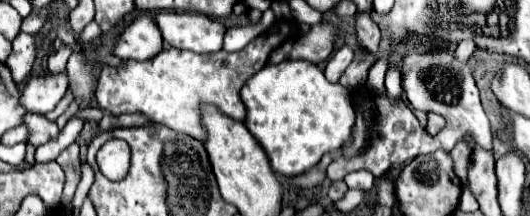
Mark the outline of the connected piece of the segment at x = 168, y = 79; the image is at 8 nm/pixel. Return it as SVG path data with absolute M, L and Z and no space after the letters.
M279 19L265 33L253 39L239 52L217 51L199 55L193 51L179 51L175 47L165 47L157 57L149 61L125 61L123 67L103 67L99 89L95 91L101 109L123 115L141 113L151 123L167 125L177 133L191 135L199 141L207 139L207 131L201 125L201 105L211 103L219 107L227 117L235 121L245 121L245 105L241 101L241 87L245 81L267 65L267 57L283 41L297 35L297 23L289 25L289 19Z

